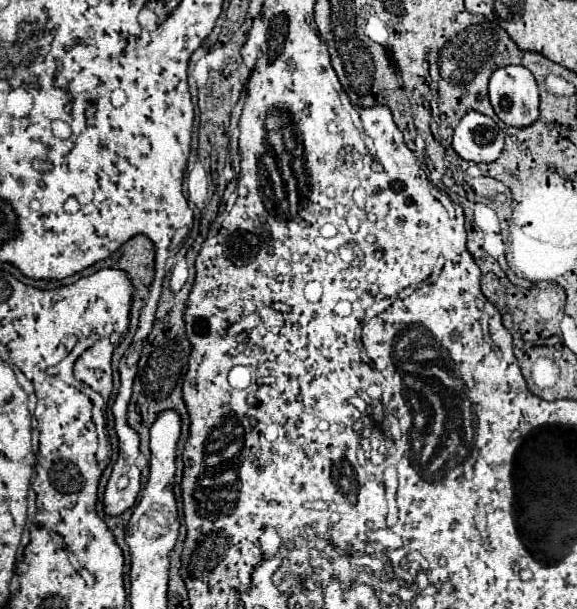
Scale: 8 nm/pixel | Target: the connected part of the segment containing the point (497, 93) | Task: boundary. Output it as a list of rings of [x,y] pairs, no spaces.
[[[525,66],[497,68],[489,78],[489,100],[507,126],[525,128],[539,116],[539,88]]]

